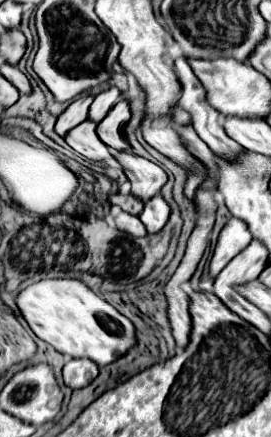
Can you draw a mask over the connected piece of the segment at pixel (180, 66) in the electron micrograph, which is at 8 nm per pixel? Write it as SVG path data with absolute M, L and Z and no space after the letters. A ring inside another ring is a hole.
M185 57L175 59L175 75L181 85L179 105L191 115L197 135L209 145L209 149L229 151L229 155L233 155L233 151L243 151L243 147L239 147L223 129L221 115L207 103L207 91Z

